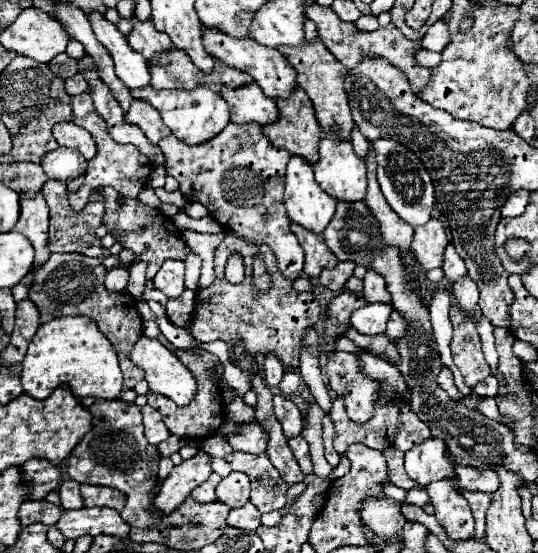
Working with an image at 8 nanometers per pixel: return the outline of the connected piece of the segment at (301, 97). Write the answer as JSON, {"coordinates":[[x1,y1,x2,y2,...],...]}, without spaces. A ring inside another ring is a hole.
{"coordinates":[[298,87,290,99,276,101,280,119,272,125,262,127,264,135,274,143,274,147,290,151,290,155,298,155,306,159,310,165,318,159,318,141,322,135,322,127,316,121,314,107,308,95]]}

